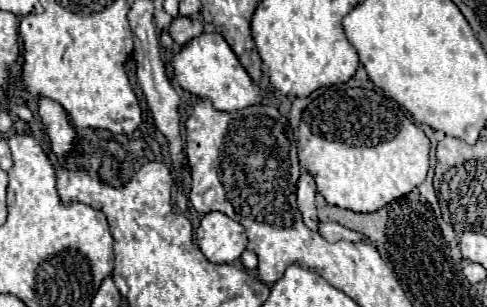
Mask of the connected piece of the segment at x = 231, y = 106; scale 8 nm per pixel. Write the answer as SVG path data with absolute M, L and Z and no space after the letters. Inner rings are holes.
M204 32L202 36L188 42L174 58L174 74L184 90L200 98L208 98L212 106L220 112L236 112L240 108L262 102L260 86L254 86L250 74L244 70L228 42L218 32Z

